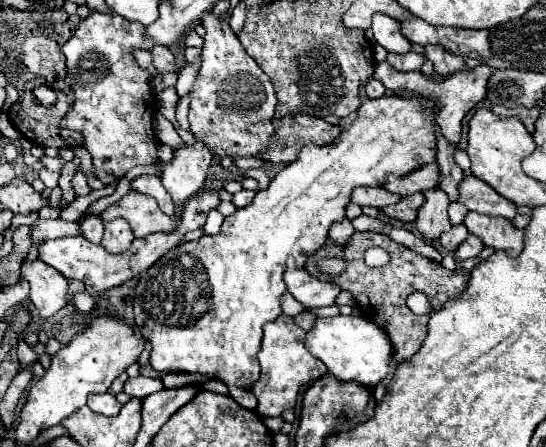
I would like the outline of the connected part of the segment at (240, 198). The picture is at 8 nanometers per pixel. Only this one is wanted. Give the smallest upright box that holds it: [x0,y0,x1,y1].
[233,190,255,208]

